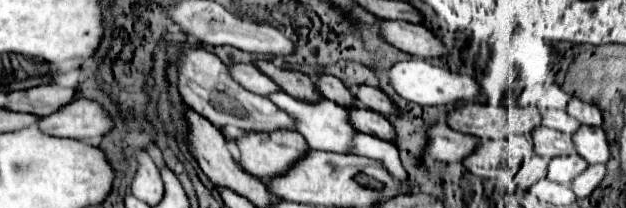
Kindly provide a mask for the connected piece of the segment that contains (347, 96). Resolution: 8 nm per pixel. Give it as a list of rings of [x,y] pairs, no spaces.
[[[319,74],[313,78],[315,88],[319,88],[319,92],[323,94],[323,98],[339,104],[339,106],[353,106],[353,94],[351,90],[335,76],[329,74]]]

